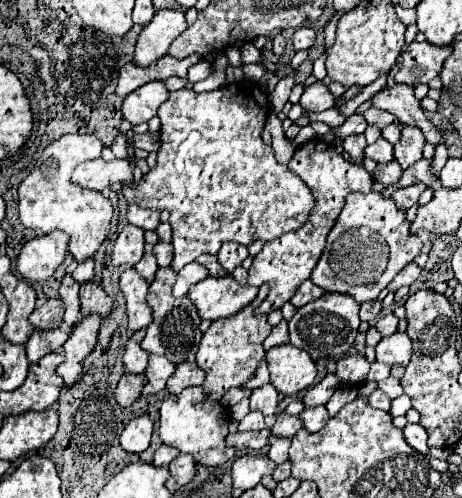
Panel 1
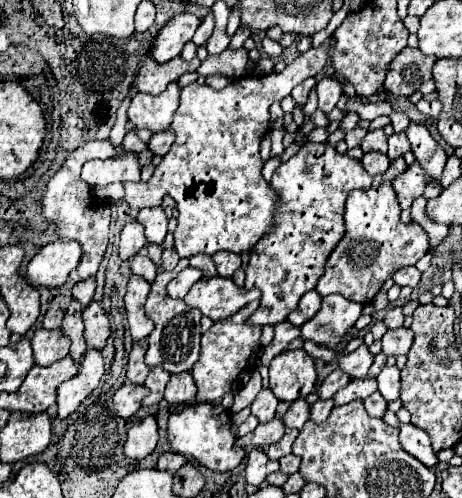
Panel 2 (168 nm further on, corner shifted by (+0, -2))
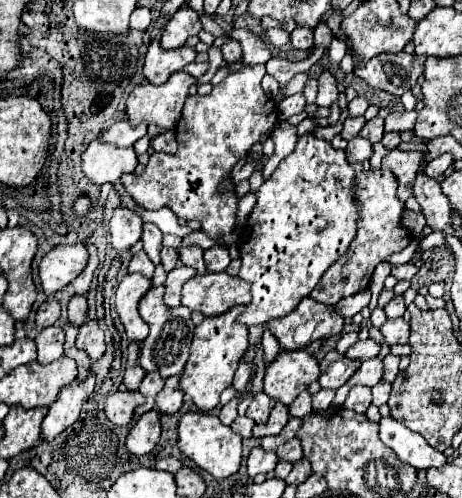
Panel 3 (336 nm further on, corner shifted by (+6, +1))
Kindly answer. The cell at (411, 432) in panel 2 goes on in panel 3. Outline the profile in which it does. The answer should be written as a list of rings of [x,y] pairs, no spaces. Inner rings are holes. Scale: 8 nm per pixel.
[[[392,417],[380,419],[380,439],[398,455],[400,461],[408,463],[416,471],[446,465],[444,453],[430,447],[422,435],[410,431]]]

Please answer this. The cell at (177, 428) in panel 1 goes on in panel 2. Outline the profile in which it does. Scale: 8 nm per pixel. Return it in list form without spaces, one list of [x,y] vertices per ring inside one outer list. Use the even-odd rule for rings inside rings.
[[[180,404],[176,412],[170,414],[166,432],[172,452],[184,454],[204,468],[226,472],[236,468],[244,458],[244,448],[234,444],[234,436],[230,432],[230,412],[220,404]]]

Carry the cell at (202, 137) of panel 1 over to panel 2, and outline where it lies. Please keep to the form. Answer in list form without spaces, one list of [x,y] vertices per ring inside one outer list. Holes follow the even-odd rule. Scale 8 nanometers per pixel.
[[[330,40],[320,48],[310,48],[278,74],[242,76],[222,90],[198,86],[196,82],[182,88],[180,106],[168,128],[176,134],[170,152],[156,166],[148,182],[124,182],[124,200],[132,210],[160,206],[164,194],[176,200],[180,214],[174,238],[180,258],[192,258],[198,252],[212,256],[220,250],[242,254],[260,236],[272,232],[280,196],[264,180],[264,162],[260,158],[260,140],[270,120],[268,108],[274,100],[282,100],[295,86],[322,72],[328,62],[328,46]]]

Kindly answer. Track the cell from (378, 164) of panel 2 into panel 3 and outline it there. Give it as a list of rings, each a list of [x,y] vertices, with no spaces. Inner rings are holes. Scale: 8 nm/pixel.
[[[354,137],[348,141],[348,147],[346,147],[346,159],[350,163],[362,163],[366,159],[370,159],[372,155],[372,143],[366,141],[364,137]]]

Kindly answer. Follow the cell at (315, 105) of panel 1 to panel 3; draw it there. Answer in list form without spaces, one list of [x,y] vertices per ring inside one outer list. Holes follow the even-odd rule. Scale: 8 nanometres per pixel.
[[[322,71],[320,81],[318,81],[318,97],[316,97],[316,105],[320,107],[328,107],[330,103],[334,103],[338,99],[338,81],[330,71]]]

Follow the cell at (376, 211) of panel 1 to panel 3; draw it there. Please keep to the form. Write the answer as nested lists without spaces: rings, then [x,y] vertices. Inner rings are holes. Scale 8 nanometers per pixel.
[[[368,169],[368,171],[360,171],[356,177],[358,177],[358,193],[356,195],[358,195],[358,203],[360,203],[358,233],[356,233],[348,253],[344,253],[324,273],[324,277],[320,279],[316,289],[310,293],[312,299],[316,299],[324,305],[336,305],[340,299],[366,289],[376,265],[382,259],[386,259],[388,255],[398,253],[404,247],[408,247],[408,243],[412,241],[408,229],[402,227],[402,223],[400,223],[404,203],[398,201],[398,197],[396,197],[398,181],[396,181],[394,173],[390,173],[390,169],[376,169],[376,171]]]

